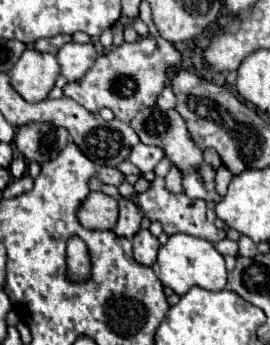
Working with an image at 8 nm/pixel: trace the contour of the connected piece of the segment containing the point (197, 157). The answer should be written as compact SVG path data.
M158 106L146 108L146 110L142 110L142 112L136 114L136 118L130 122L130 126L134 128L134 132L140 136L140 140L144 144L162 148L162 152L166 154L166 158L180 170L180 174L182 174L182 186L184 186L184 194L186 196L200 198L200 200L214 200L214 202L220 200L220 196L218 196L218 192L214 188L216 186L214 184L216 170L210 164L204 162L202 150L194 144L184 118L176 110L164 112Z

